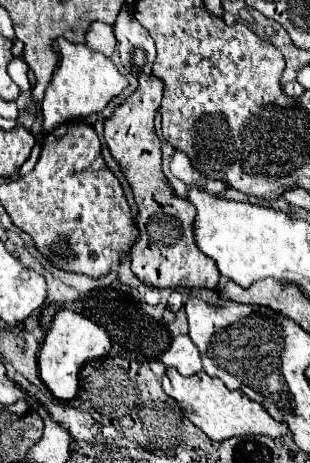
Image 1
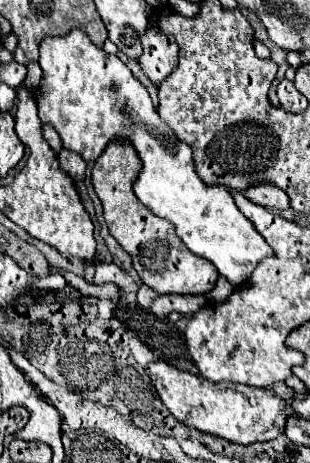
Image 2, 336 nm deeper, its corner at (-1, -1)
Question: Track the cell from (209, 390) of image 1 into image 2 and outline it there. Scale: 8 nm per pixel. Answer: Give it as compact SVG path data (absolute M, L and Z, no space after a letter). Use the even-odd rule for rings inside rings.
M163 361L151 363L149 375L161 401L175 415L175 419L201 433L217 435L231 443L249 445L257 441L277 439L285 431L287 405L269 389L259 389L239 383L211 383L201 375L181 371Z

